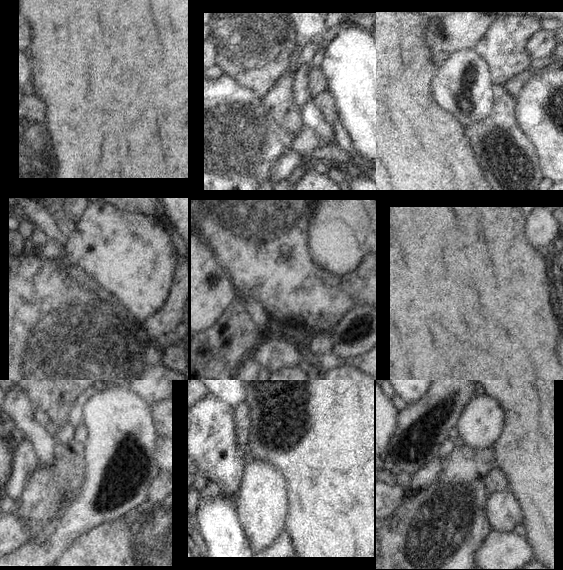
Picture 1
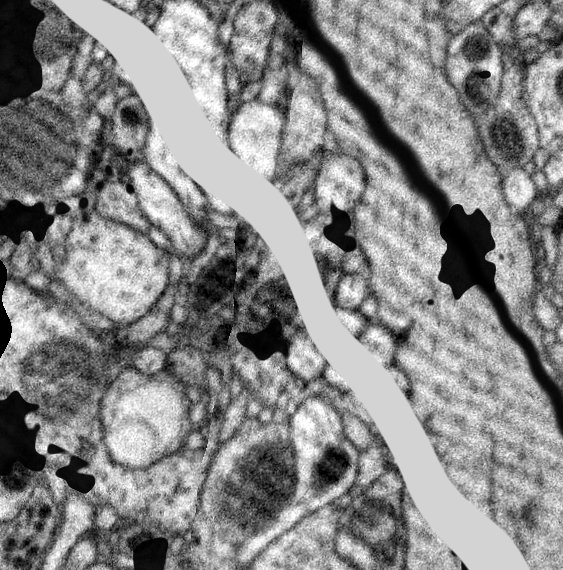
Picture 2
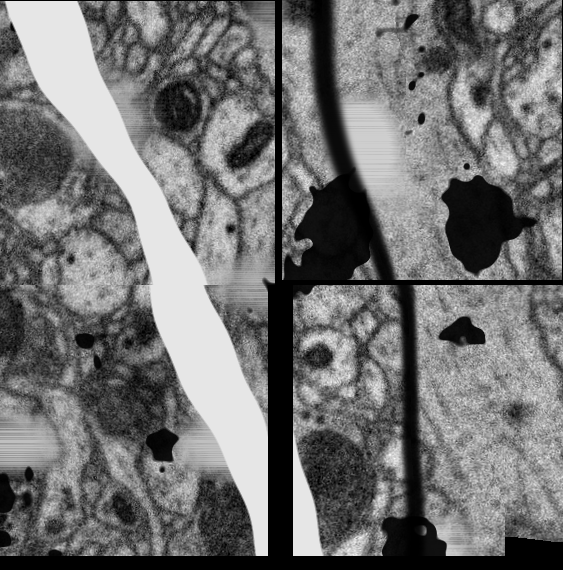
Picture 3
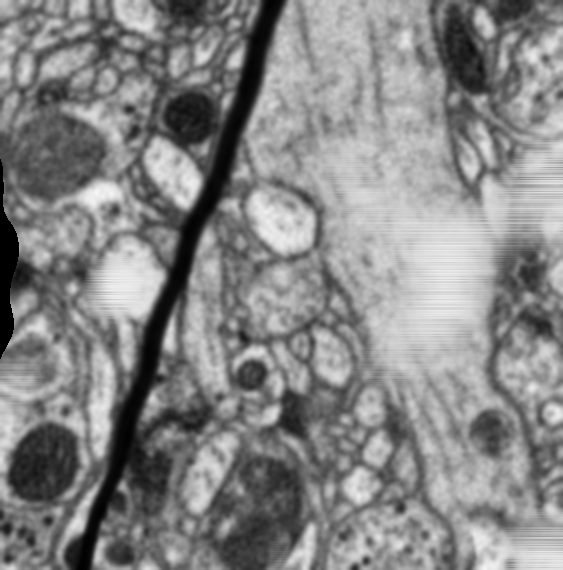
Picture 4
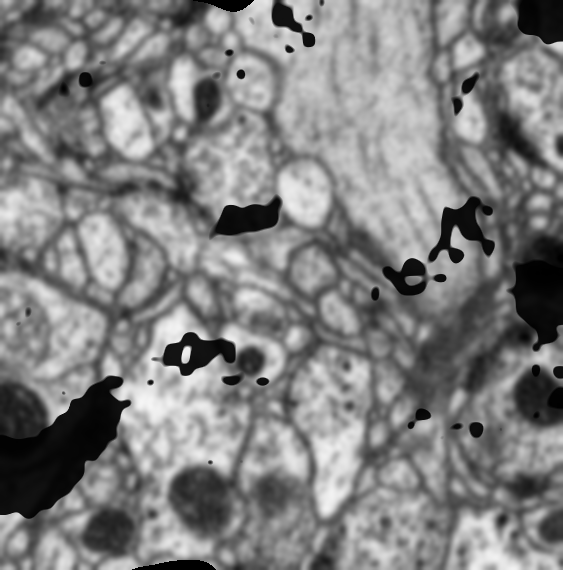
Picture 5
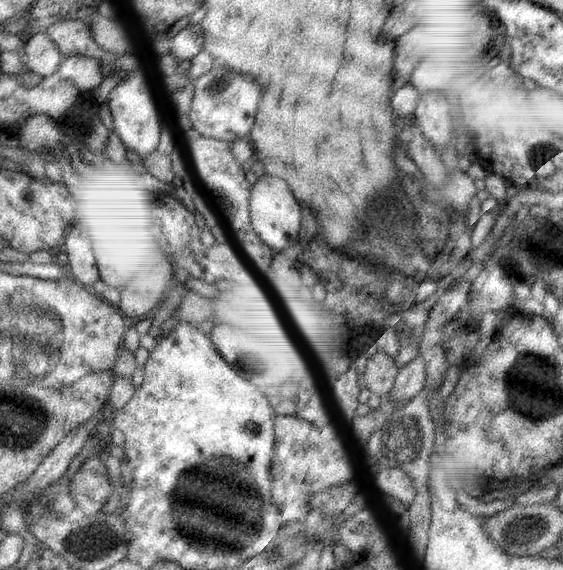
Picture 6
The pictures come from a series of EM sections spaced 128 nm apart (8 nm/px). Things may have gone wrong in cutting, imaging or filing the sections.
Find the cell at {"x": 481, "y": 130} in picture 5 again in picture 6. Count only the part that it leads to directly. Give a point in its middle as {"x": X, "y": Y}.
{"x": 433, "y": 116}

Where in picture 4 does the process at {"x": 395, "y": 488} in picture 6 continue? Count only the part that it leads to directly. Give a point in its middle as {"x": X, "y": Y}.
{"x": 362, "y": 487}

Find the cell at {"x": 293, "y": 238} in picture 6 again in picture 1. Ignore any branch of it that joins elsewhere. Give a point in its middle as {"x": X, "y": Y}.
{"x": 481, "y": 423}

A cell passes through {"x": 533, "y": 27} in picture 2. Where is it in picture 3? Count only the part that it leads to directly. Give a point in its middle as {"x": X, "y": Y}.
{"x": 501, "y": 17}

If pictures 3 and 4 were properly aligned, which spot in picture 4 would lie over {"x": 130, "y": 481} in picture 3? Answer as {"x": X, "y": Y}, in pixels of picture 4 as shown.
{"x": 129, "y": 486}

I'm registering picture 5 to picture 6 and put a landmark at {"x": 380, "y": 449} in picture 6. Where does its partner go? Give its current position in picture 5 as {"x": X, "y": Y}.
{"x": 397, "y": 450}

